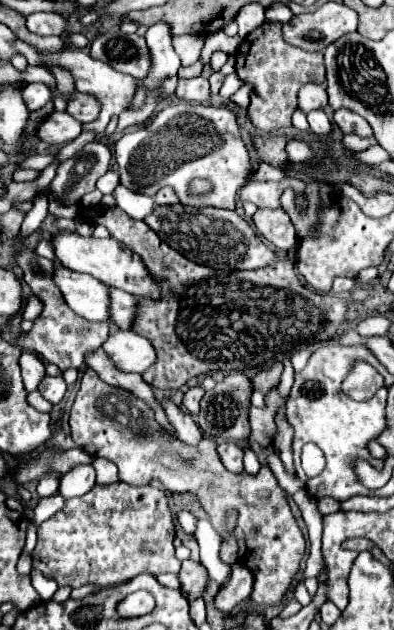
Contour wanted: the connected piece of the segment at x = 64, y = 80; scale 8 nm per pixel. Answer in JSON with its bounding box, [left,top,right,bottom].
[51,68,75,92]

